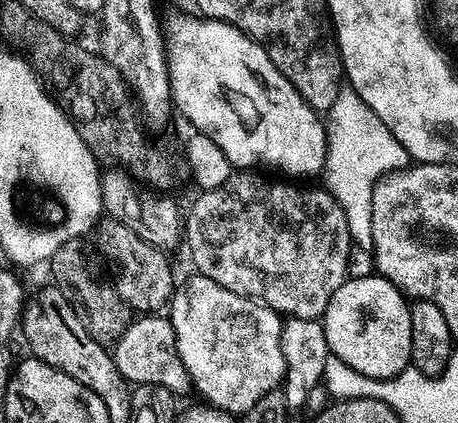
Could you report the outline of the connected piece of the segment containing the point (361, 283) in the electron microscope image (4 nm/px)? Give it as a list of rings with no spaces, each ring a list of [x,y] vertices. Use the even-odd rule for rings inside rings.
[[[382,275],[375,277],[355,277],[344,281],[333,299],[329,299],[322,322],[328,350],[339,361],[344,361],[346,368],[353,373],[369,375],[373,379],[389,379],[404,372],[412,364],[410,355],[410,311],[411,306],[403,290],[398,289],[392,281]]]

